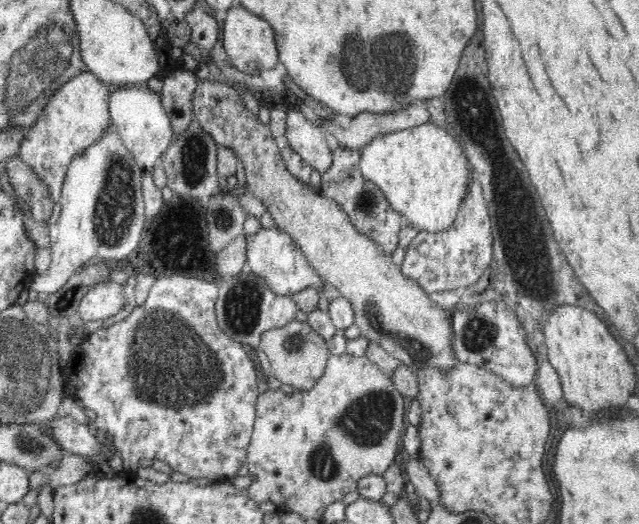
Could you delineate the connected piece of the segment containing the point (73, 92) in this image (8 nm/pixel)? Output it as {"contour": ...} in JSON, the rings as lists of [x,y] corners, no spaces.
{"contour":[[[81,71],[71,78],[43,105],[43,111],[36,117],[35,123],[25,131],[18,152],[20,158],[30,165],[46,185],[54,203],[59,201],[59,193],[71,159],[75,159],[75,155],[81,155],[83,149],[91,147],[91,143],[99,141],[105,131],[111,128],[107,105],[113,87],[101,82],[89,71]]]}

